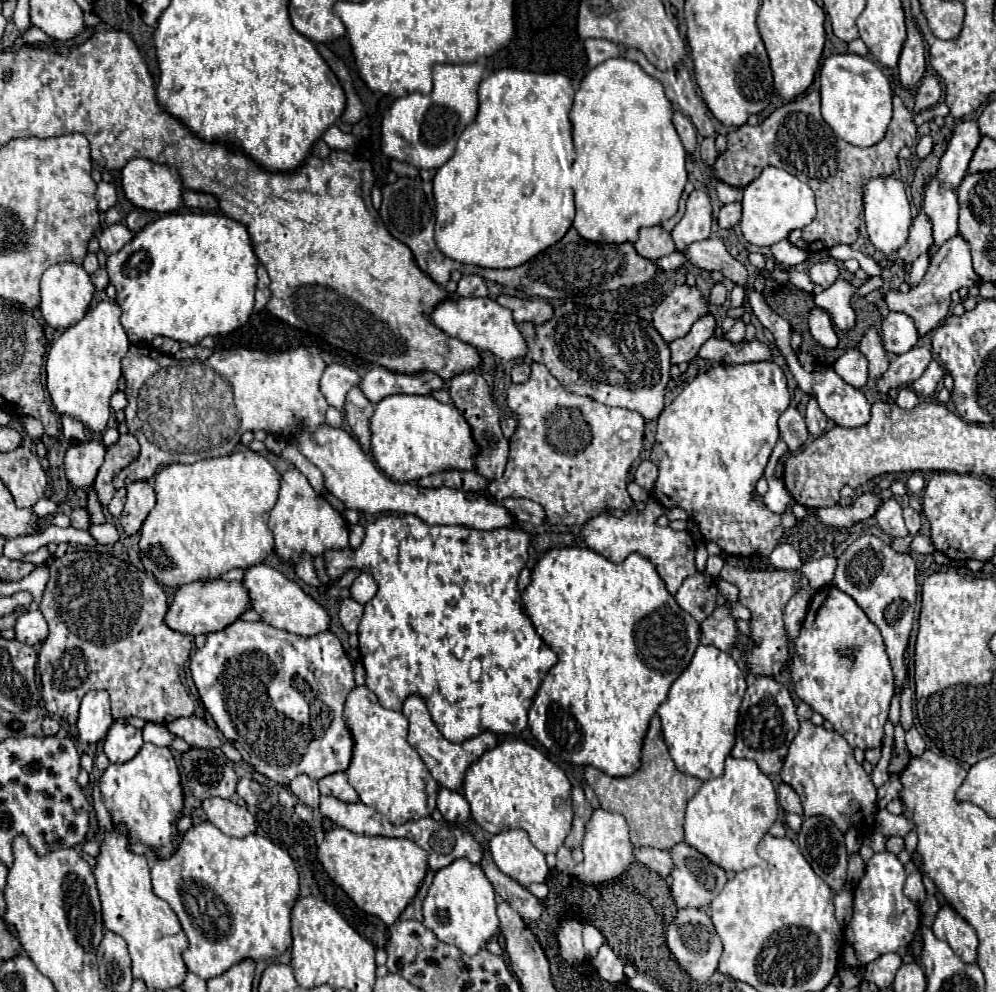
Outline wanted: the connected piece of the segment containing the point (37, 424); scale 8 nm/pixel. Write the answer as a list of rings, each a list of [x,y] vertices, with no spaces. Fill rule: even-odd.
[[[26,416],[26,418],[24,418],[24,432],[26,432],[30,438],[42,438],[42,436],[44,436],[44,426],[42,426],[40,420]]]

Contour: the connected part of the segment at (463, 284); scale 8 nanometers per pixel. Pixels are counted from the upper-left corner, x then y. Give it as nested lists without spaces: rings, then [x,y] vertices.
[[[462,276],[458,282],[456,296],[460,296],[460,298],[484,298],[484,296],[488,296],[486,282],[480,276]]]

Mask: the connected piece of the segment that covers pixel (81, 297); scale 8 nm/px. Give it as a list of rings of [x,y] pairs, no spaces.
[[[60,262],[60,264],[50,266],[42,274],[40,294],[42,294],[40,312],[42,312],[44,320],[52,328],[70,328],[72,324],[76,324],[76,320],[80,320],[80,316],[84,316],[84,312],[88,312],[92,296],[94,296],[94,286],[90,282],[88,272],[80,264]]]

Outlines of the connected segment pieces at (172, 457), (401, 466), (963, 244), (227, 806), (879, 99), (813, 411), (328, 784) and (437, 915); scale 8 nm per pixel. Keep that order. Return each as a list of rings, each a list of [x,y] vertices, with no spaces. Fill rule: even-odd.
[[[150,344],[130,346],[128,354],[122,360],[122,374],[126,378],[124,394],[128,398],[128,406],[124,408],[124,412],[130,434],[140,436],[138,442],[142,450],[132,464],[128,464],[116,474],[112,482],[114,488],[120,490],[136,480],[150,480],[156,476],[156,470],[160,470],[160,466],[176,462],[192,464],[204,458],[226,456],[234,450],[246,430],[264,430],[290,438],[290,434],[302,420],[306,422],[308,430],[316,430],[324,422],[328,410],[328,402],[318,390],[318,382],[324,368],[324,360],[302,346],[288,349],[286,352],[262,352],[242,347],[218,350],[204,362],[176,360],[174,356],[156,352],[156,348],[152,348]],[[210,372],[216,372],[220,378],[224,378],[224,392],[216,392],[216,380],[214,376],[210,376]]]
[[[386,396],[374,408],[370,418],[372,432],[372,456],[376,464],[396,482],[416,482],[438,470],[474,470],[472,458],[476,454],[476,444],[470,434],[470,426],[464,416],[452,404],[440,404],[432,396]]]
[[[956,234],[954,238],[946,240],[938,248],[938,252],[932,256],[932,262],[926,270],[926,276],[922,278],[922,282],[916,288],[910,288],[908,294],[902,294],[898,290],[888,290],[888,292],[884,292],[884,302],[886,302],[888,310],[908,314],[916,322],[916,328],[920,334],[928,334],[946,318],[948,308],[950,308],[950,294],[954,290],[960,290],[962,286],[970,288],[976,284],[980,284],[980,276],[972,268],[970,244],[964,236]]]
[[[224,798],[204,800],[202,808],[204,808],[208,820],[216,828],[220,828],[224,834],[246,836],[248,832],[256,830],[254,816],[246,808],[242,808],[230,800],[224,800]]]
[[[832,54],[820,68],[822,118],[848,144],[868,148],[878,144],[892,120],[892,86],[882,70],[858,54]]]
[[[810,396],[808,408],[806,408],[806,426],[808,426],[808,432],[812,436],[820,436],[824,432],[824,428],[826,428],[826,422],[828,422],[826,414],[820,410],[816,398]]]
[[[334,772],[334,774],[328,774],[324,778],[318,780],[320,784],[320,792],[326,794],[326,796],[334,796],[342,802],[358,802],[358,794],[356,790],[348,784],[346,780],[346,772]]]
[[[460,858],[434,874],[422,904],[422,916],[422,924],[430,928],[440,942],[454,944],[464,954],[472,956],[486,946],[488,938],[498,930],[496,892],[480,866],[472,864],[468,858]]]

